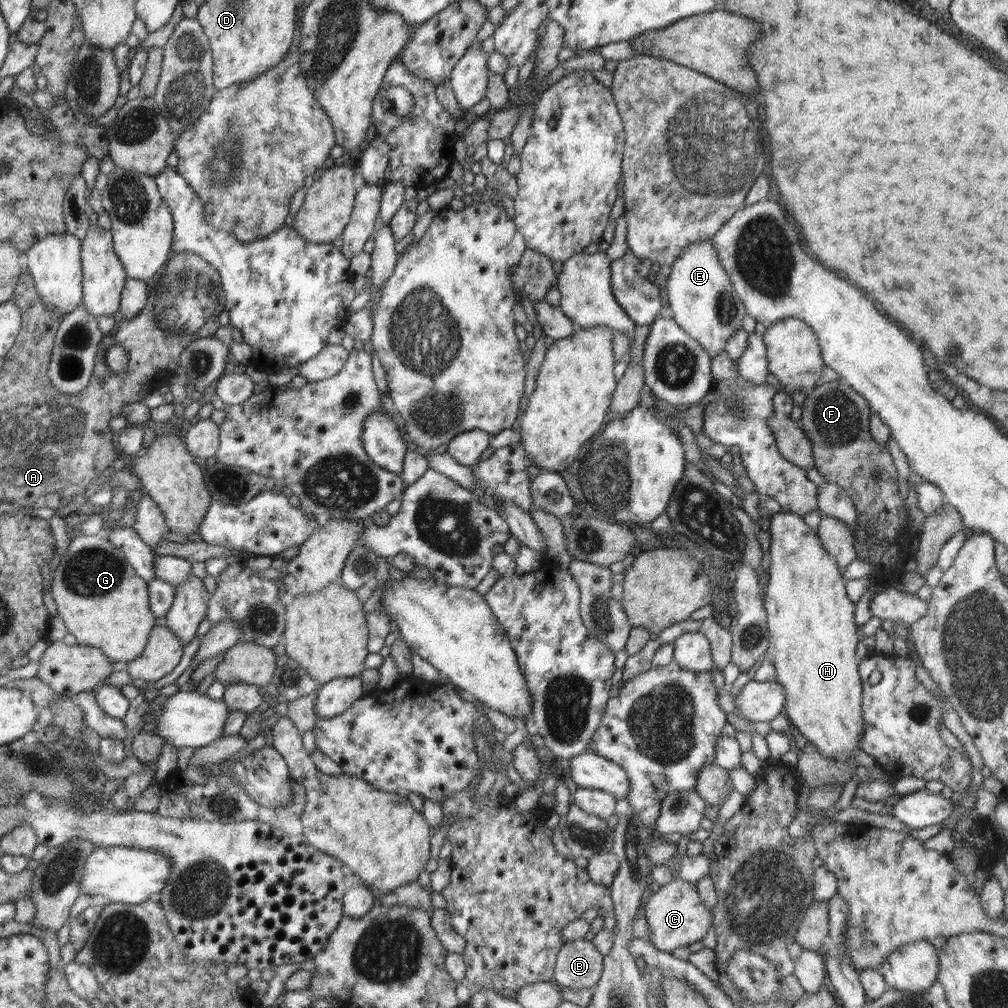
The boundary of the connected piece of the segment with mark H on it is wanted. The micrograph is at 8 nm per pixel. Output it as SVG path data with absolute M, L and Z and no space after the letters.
M780 512L771 515L769 522L769 532L764 537L765 546L769 547L770 566L766 572L766 593L764 594L764 608L767 612L767 629L769 630L769 647L766 658L771 662L776 670L775 681L784 688L784 708L789 722L812 743L823 757L838 757L843 761L854 759L853 748L859 748L859 742L864 734L864 717L862 717L862 681L858 671L859 658L856 656L858 646L858 626L854 621L855 603L847 597L847 590L844 587L844 576L839 571L834 557L821 545L817 531L812 530L803 517L797 514Z

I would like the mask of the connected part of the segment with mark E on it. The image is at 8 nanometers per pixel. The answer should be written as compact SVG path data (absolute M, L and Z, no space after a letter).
M712 241L686 246L684 254L671 264L665 287L668 290L668 306L676 324L699 342L710 358L725 351L726 341L742 328L747 313Z

